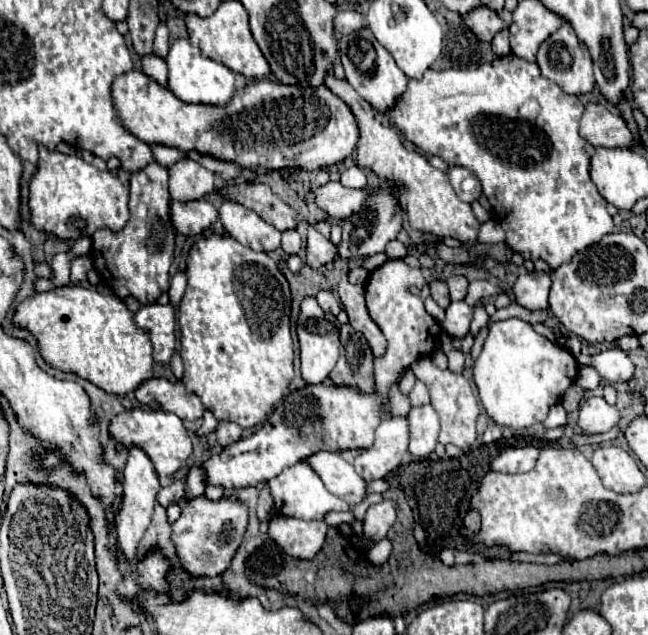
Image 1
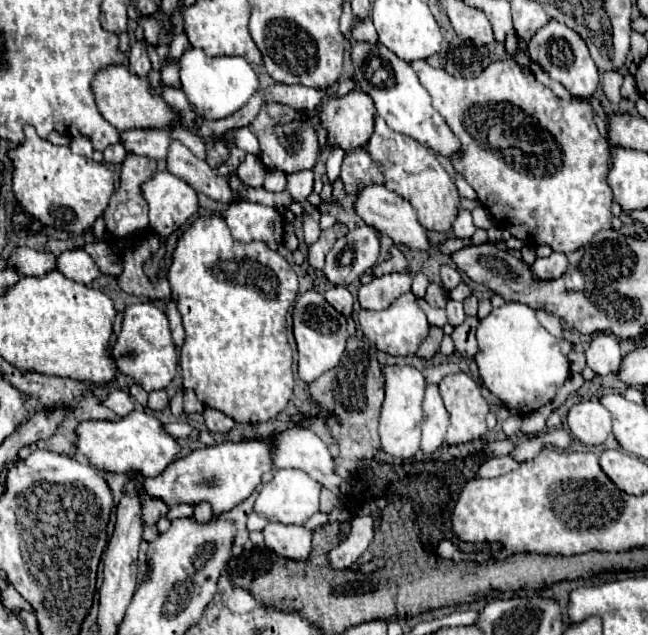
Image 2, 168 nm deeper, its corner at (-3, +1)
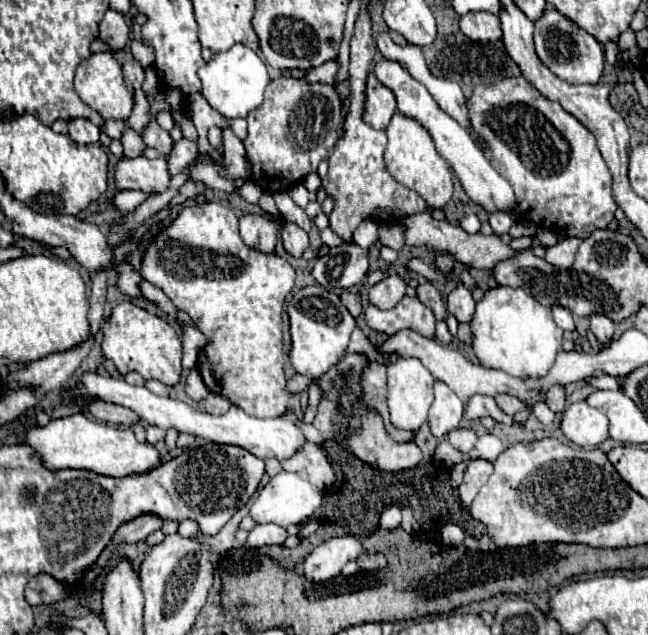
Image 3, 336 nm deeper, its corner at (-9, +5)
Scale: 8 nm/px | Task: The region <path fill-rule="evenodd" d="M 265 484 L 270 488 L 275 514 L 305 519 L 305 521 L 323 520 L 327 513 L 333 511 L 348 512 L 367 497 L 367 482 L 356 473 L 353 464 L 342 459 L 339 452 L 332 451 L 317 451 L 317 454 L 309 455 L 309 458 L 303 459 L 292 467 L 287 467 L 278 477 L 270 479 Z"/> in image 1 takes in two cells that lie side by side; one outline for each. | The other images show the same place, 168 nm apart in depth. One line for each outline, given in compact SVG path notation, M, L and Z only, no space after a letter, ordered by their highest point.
M317 451L303 459L317 472L324 487L354 507L367 497L367 482L356 473L353 464L340 457L339 452Z
M303 461L292 465L292 467L287 467L278 477L270 479L265 484L270 488L270 493L274 500L275 514L310 521L323 520L327 513L333 511L348 512L352 510L352 507L344 499L339 499L336 495L332 495L324 487L324 483L322 483L322 479L320 479L317 472L314 472L314 468Z

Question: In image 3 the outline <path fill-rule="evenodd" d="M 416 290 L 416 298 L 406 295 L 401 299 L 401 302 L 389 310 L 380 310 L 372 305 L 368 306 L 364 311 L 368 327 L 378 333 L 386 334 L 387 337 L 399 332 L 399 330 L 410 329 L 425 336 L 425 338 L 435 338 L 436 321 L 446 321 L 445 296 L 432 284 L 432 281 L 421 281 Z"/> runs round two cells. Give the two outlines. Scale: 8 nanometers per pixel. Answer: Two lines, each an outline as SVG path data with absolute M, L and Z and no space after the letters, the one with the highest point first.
M423 280L416 287L416 298L418 298L424 306L432 310L436 321L446 321L446 303L445 296L432 284L432 281Z
M406 295L394 308L380 310L370 305L364 313L368 327L387 337L399 330L410 329L425 338L435 338L435 315L418 298Z

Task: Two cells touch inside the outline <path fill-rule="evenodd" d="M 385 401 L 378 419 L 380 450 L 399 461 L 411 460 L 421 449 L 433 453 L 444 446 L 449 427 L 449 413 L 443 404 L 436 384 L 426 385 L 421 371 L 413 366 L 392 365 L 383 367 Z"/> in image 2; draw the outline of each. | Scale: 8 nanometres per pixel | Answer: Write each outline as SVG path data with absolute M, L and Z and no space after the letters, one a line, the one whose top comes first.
M392 365L383 367L385 378L385 401L378 419L380 450L399 461L411 460L420 449L423 419L422 400L426 381L421 371L413 366Z
M436 384L426 385L422 411L420 449L425 453L433 453L444 446L450 419Z

